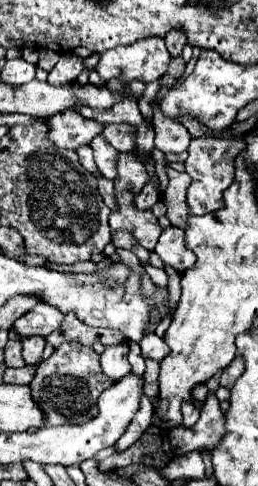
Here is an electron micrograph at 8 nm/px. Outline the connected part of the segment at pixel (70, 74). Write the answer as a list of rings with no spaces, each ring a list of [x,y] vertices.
[[[67,52],[59,58],[55,68],[49,72],[47,82],[53,86],[65,86],[65,84],[71,84],[71,80],[75,80],[83,70],[85,70],[83,60],[77,54]]]

